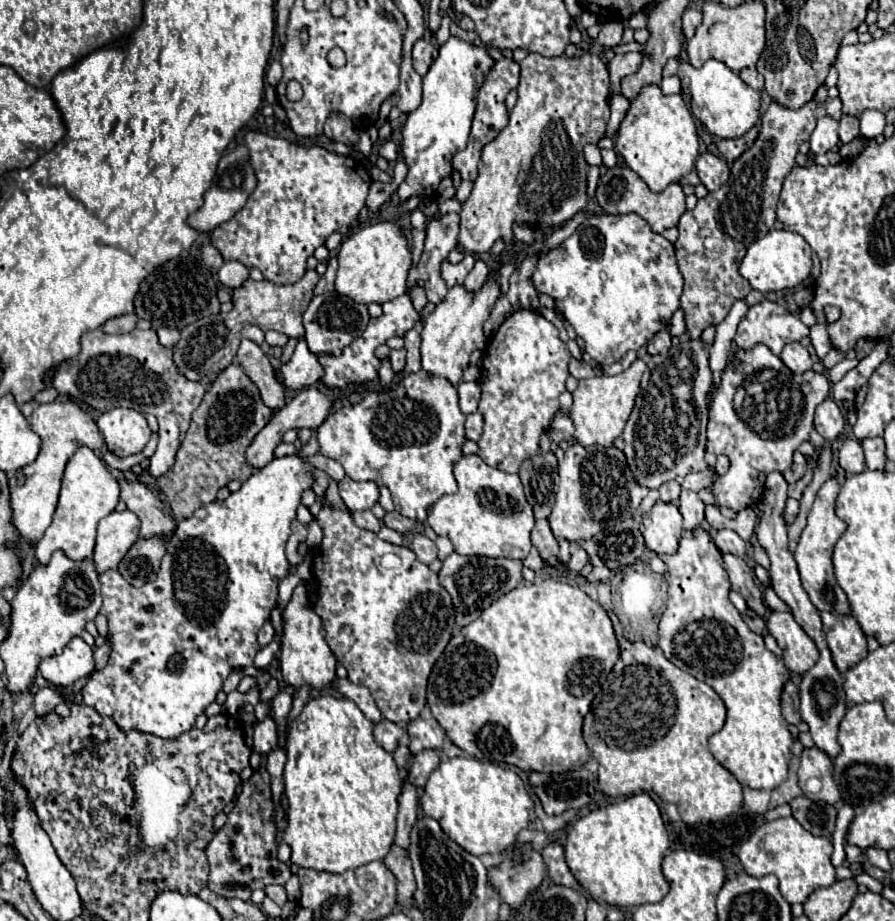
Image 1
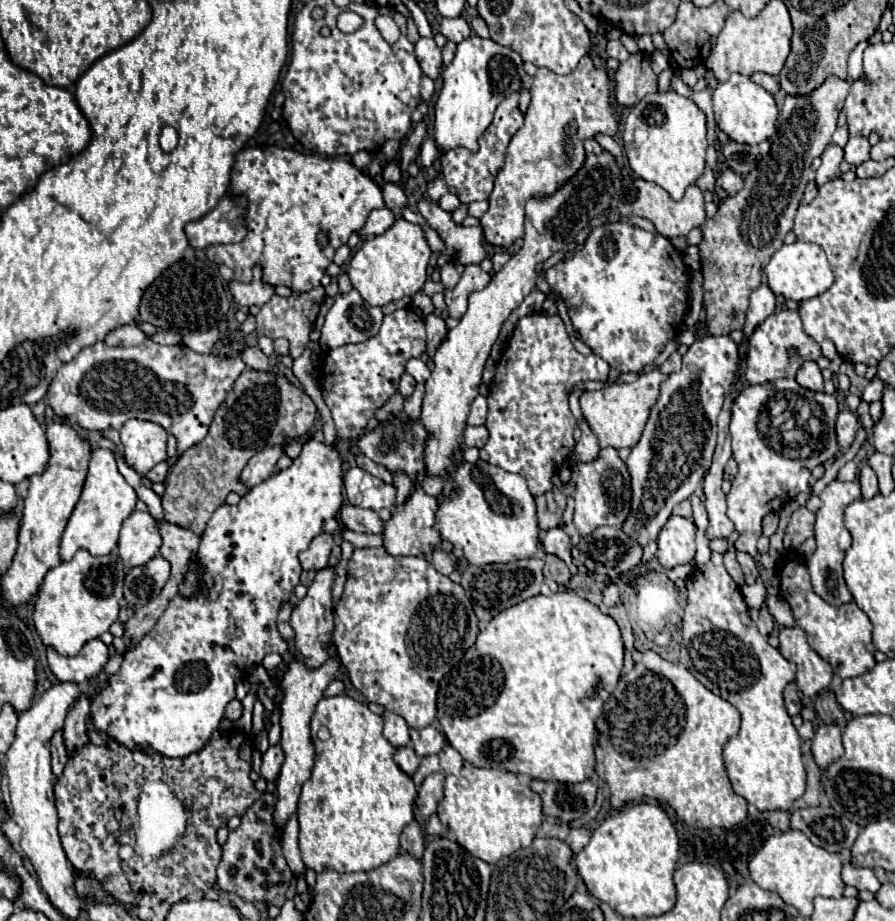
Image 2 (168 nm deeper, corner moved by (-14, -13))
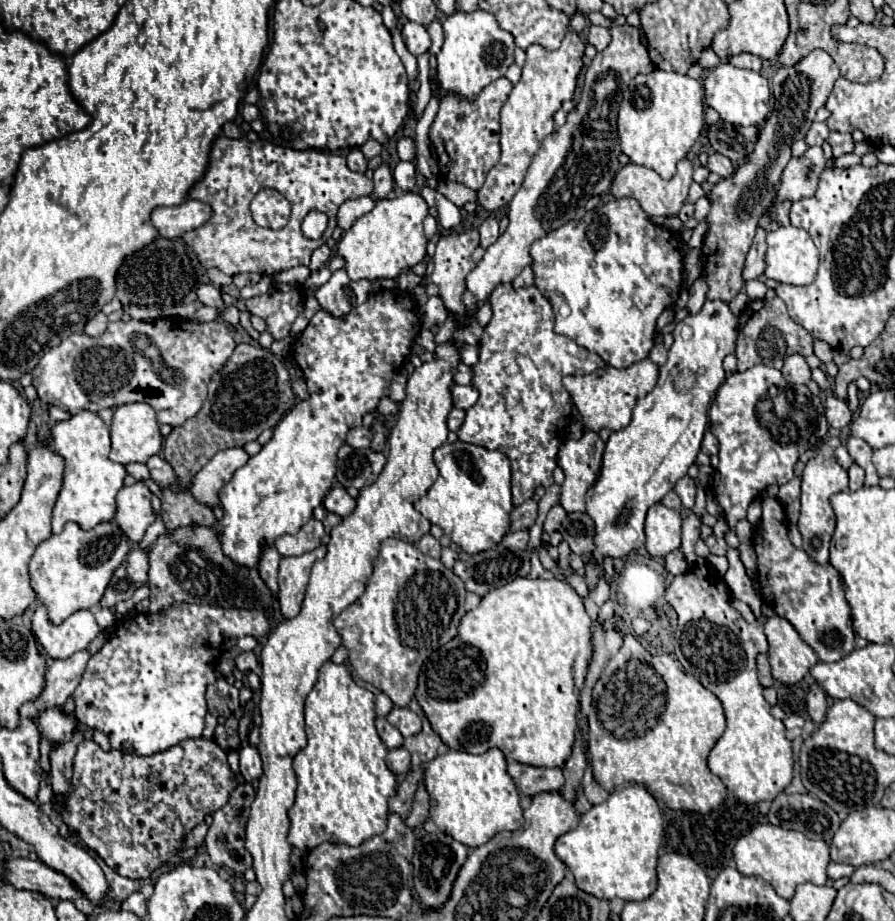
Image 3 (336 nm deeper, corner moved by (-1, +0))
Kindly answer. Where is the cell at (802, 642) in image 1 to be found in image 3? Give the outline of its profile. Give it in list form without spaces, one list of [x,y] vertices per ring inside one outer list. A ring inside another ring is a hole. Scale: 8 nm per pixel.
[[[782,616],[768,618],[764,624],[768,638],[768,660],[774,680],[782,684],[798,684],[810,666],[818,662],[814,650],[800,638],[800,634]]]

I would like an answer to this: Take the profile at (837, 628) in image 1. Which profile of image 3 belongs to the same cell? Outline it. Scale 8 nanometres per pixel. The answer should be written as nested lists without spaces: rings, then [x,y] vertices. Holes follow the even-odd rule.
[[[764,498],[762,502],[762,520],[756,526],[756,534],[752,538],[754,552],[758,556],[758,582],[760,582],[760,594],[766,596],[766,600],[772,600],[772,606],[778,616],[786,618],[796,632],[802,636],[802,640],[818,654],[822,662],[836,662],[850,654],[854,650],[854,628],[852,628],[852,618],[850,618],[850,606],[844,598],[844,588],[842,588],[842,578],[838,570],[832,564],[818,564],[808,558],[808,554],[800,548],[794,548],[790,538],[788,538],[788,528],[786,528],[786,512],[784,506],[778,498]]]

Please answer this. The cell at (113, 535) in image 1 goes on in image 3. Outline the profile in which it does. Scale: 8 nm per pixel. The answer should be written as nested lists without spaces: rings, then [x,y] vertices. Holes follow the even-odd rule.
[[[138,480],[132,486],[124,486],[118,492],[116,522],[118,526],[122,526],[122,532],[132,542],[140,542],[146,528],[154,522],[150,498],[152,498],[152,492],[144,484],[144,480]]]

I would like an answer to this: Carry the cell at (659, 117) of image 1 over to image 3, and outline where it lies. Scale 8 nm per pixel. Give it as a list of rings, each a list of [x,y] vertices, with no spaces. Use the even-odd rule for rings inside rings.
[[[654,68],[648,74],[638,74],[632,80],[630,90],[624,94],[622,104],[620,104],[620,112],[618,112],[618,134],[620,134],[622,152],[626,156],[630,156],[630,160],[634,164],[642,164],[646,168],[652,168],[662,178],[674,176],[676,162],[682,160],[688,154],[688,150],[694,146],[694,142],[698,140],[698,136],[702,132],[702,126],[704,126],[702,82],[694,80],[690,76],[678,74],[678,72],[666,72],[666,70],[658,70],[658,68]]]

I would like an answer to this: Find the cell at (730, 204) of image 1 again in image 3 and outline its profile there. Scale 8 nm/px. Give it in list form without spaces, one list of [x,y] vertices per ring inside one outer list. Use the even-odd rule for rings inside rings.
[[[820,48],[812,50],[794,66],[778,68],[778,72],[774,74],[774,112],[760,130],[754,154],[750,154],[750,158],[746,158],[746,162],[730,178],[720,180],[710,194],[710,228],[702,246],[704,276],[710,286],[708,298],[726,298],[726,302],[730,302],[742,290],[742,268],[746,262],[746,252],[752,246],[760,216],[766,214],[766,206],[774,202],[774,186],[778,186],[778,174],[782,174],[782,166],[786,166],[786,162],[792,158],[792,140],[804,138],[816,110],[826,104],[826,98],[830,96],[830,90],[838,76],[838,66],[830,58],[830,54]]]

